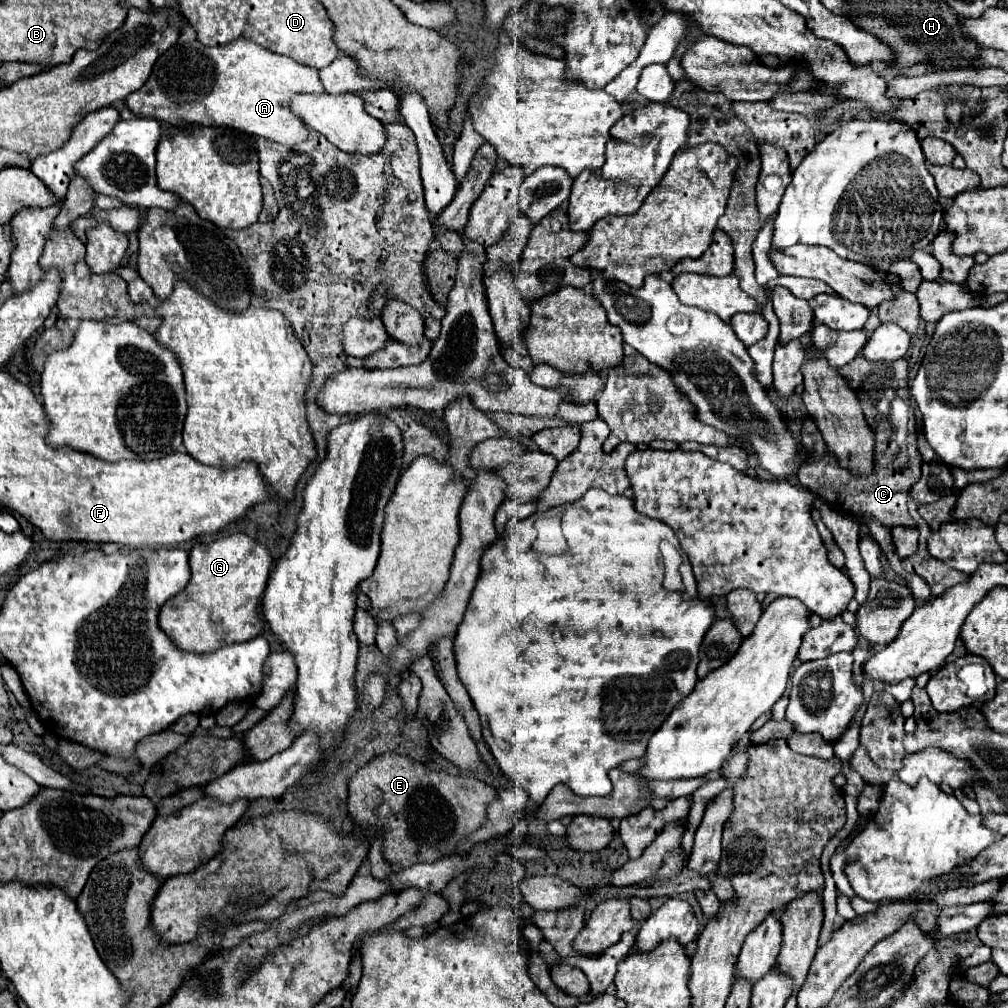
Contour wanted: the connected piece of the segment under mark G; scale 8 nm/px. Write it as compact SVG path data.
M233 533L223 539L217 539L209 545L197 543L189 553L189 567L191 567L191 581L189 585L175 597L171 597L159 611L159 627L167 633L169 639L173 639L175 647L187 653L213 653L221 647L227 647L231 643L245 643L253 637L257 637L263 631L263 621L259 617L259 599L265 591L269 571L271 571L273 559L265 545L249 539L243 533Z

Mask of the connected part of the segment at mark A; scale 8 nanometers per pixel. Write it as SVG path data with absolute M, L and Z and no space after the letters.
M237 39L221 47L191 41L167 49L157 59L147 83L131 93L123 105L139 117L155 117L169 125L223 125L283 145L297 145L311 131L289 109L289 99L297 93L325 93L315 67L269 53L247 39Z

